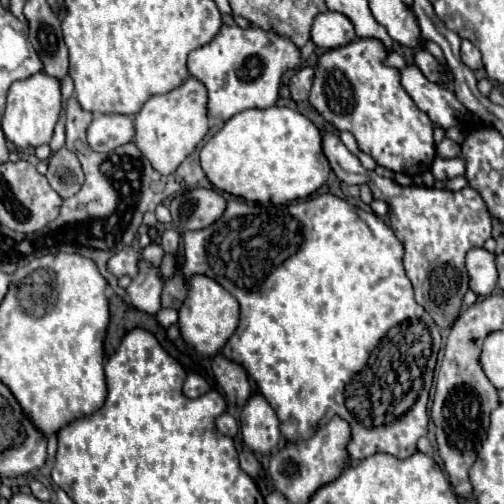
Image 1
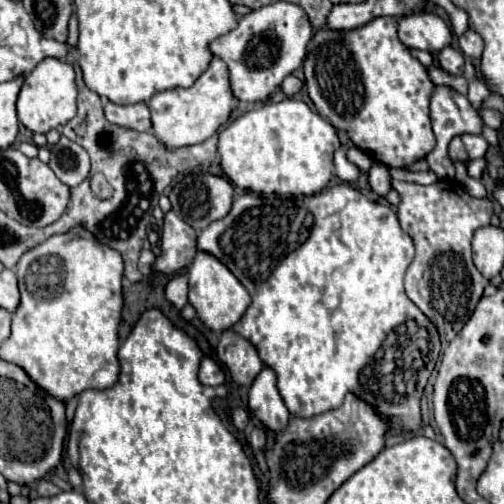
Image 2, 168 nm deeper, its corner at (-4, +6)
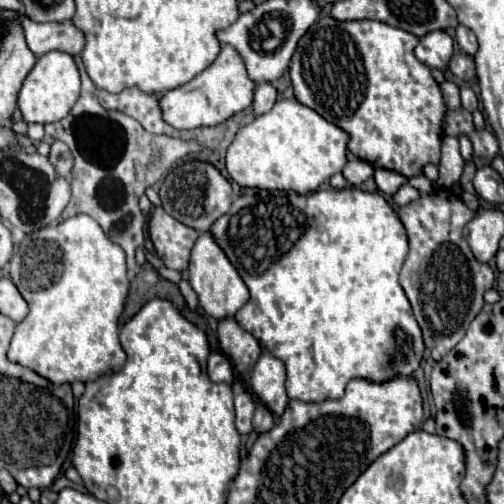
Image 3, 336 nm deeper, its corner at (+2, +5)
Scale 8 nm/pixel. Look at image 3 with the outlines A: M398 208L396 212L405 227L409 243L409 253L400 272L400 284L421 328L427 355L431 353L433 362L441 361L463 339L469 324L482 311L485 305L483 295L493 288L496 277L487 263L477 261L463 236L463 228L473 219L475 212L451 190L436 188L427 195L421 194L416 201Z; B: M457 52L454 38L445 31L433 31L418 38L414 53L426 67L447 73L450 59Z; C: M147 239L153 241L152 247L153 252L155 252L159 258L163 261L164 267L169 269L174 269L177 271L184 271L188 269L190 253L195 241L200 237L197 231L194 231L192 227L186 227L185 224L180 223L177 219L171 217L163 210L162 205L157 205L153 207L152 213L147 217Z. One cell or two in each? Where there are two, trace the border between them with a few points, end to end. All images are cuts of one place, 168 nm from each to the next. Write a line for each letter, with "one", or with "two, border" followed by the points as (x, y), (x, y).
A: one
B: one
C: one

